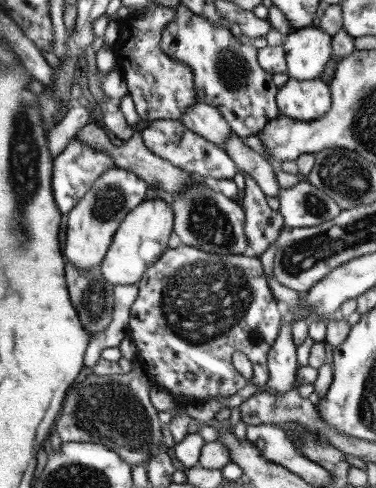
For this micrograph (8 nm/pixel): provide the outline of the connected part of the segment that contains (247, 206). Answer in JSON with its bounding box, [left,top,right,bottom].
[242,173,282,257]

